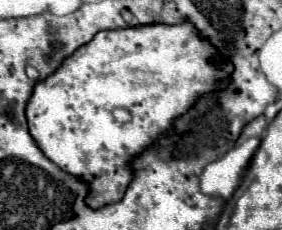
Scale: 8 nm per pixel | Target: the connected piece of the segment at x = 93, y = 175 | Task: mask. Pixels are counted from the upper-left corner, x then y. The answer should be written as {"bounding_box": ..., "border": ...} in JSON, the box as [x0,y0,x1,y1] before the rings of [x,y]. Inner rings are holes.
{"bounding_box":[25,20,233,210],"border":[[[189,20],[183,24],[145,24],[97,32],[87,44],[77,48],[73,56],[65,58],[51,76],[35,84],[25,110],[29,134],[51,162],[55,162],[63,172],[89,184],[89,194],[85,198],[89,208],[97,210],[119,202],[133,180],[131,160],[167,134],[173,128],[173,120],[191,110],[203,94],[225,90],[233,82],[233,62],[229,58],[215,60],[217,54],[219,50],[211,44],[211,40],[203,38]],[[117,106],[125,106],[131,112],[131,120],[127,124],[113,118],[111,110]]]}

